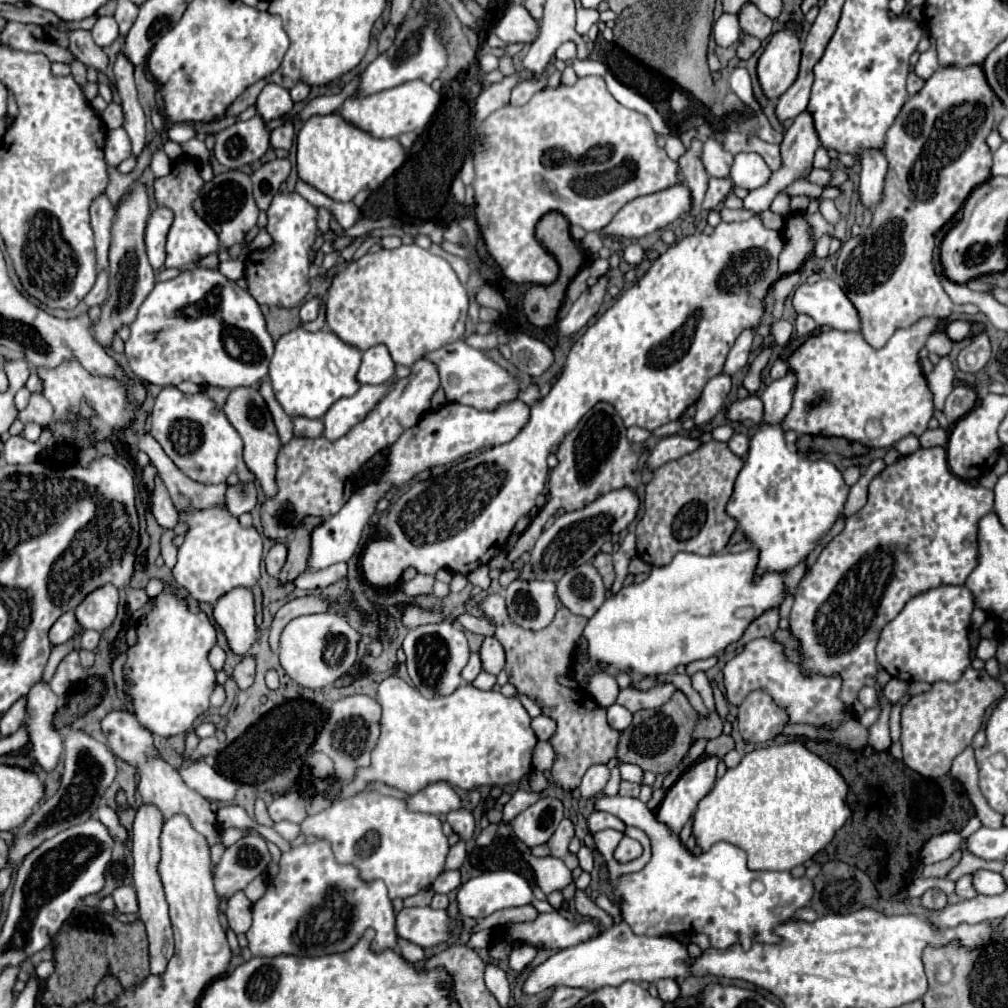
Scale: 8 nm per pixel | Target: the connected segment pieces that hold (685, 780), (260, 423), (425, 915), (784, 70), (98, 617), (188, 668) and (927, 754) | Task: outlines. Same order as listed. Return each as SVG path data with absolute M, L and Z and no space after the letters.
M705 756L699 758L689 770L685 770L679 780L669 788L657 810L657 820L667 824L673 834L679 834L695 812L697 802L713 788L715 770L719 758Z
M239 386L239 388L229 392L223 410L225 410L229 422L233 424L233 428L241 434L241 438L245 442L245 452L243 452L245 464L255 474L255 478L261 482L261 488L263 488L263 492L267 496L277 494L275 458L277 458L277 452L281 448L281 442L279 442L279 436L277 436L271 412L269 412L263 396L259 394L259 390L255 386Z
M401 908L397 914L397 936L421 948L437 946L449 938L447 914L435 908Z
M781 30L771 36L757 62L757 78L769 100L777 100L795 82L799 58L801 44L795 34Z
M107 584L101 586L99 590L93 590L83 598L83 602L75 608L77 622L81 624L83 630L97 630L103 632L107 630L117 614L117 604L119 604L119 594L117 588Z
M163 592L155 598L155 608L145 618L139 620L137 636L139 636L137 644L127 650L127 664L125 664L125 680L133 682L129 694L133 698L137 720L153 734L163 738L183 734L187 728L191 728L193 720L209 708L209 696L217 686L215 670L207 660L207 652L217 642L215 628L203 612L193 614L187 610L187 604L183 600Z
M967 668L963 676L957 682L935 682L933 688L925 694L913 696L901 710L901 750L903 750L903 762L919 772L925 778L939 778L945 776L951 768L951 762L957 754L961 754L973 740L975 732L981 728L985 708L991 706L995 700L1003 696L1003 684L999 684L995 678L987 674L987 670L975 670Z

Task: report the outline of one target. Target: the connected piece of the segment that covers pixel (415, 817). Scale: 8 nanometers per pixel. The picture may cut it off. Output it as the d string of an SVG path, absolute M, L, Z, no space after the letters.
M365 790L331 804L319 814L307 816L301 822L301 832L329 840L335 858L343 864L357 866L363 880L383 880L389 898L407 898L433 884L445 870L445 856L449 852L437 816L409 812L405 800L383 796L377 790Z

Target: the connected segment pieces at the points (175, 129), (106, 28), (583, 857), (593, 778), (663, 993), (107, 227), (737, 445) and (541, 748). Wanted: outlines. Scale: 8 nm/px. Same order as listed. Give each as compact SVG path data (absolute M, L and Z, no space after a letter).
M175 124L169 128L169 138L177 144L185 144L195 136L197 136L197 130L193 128L193 124Z
M101 16L101 18L97 18L95 26L91 28L91 34L93 34L93 40L95 40L97 46L101 46L101 48L109 46L119 36L115 18L113 16Z
M583 846L583 848L579 850L577 858L579 858L579 866L581 866L581 870L585 870L585 872L591 872L591 870L593 870L593 854L591 854L589 848Z
M597 764L597 766L591 766L585 776L583 776L583 782L579 786L579 792L581 792L581 798L595 798L597 794L603 792L605 784L609 780L609 768L605 764Z
M663 978L657 982L657 992L663 1002L673 1002L679 996L679 986L673 978Z
M99 194L89 208L91 228L95 232L95 248L97 248L97 264L99 270L107 268L107 252L111 240L111 220L115 214L115 206L109 202L107 194Z
M733 434L731 440L727 442L727 446L729 446L729 450L731 450L735 456L745 458L745 456L747 456L747 450L749 450L749 438L743 436L743 434Z
M537 742L533 752L531 752L531 760L533 760L533 768L547 772L555 760L555 752L551 748L549 742Z

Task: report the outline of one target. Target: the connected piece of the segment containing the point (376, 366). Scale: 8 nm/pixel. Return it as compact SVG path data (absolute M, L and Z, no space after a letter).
M373 346L363 352L361 368L357 372L359 384L383 384L389 382L395 374L395 362L391 360L385 346Z

